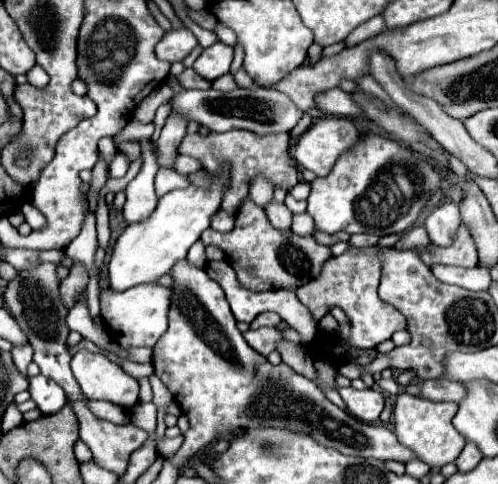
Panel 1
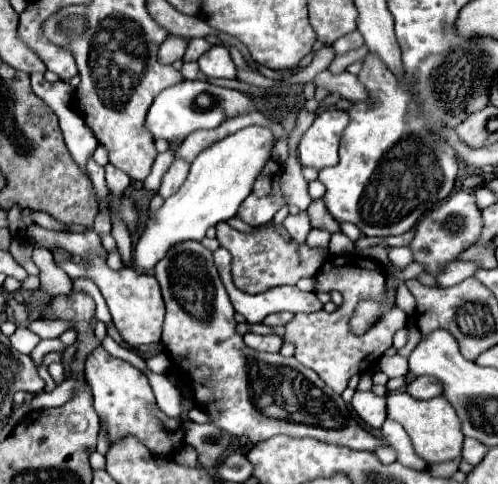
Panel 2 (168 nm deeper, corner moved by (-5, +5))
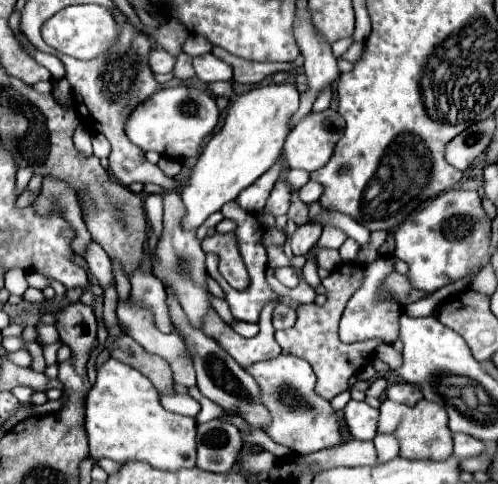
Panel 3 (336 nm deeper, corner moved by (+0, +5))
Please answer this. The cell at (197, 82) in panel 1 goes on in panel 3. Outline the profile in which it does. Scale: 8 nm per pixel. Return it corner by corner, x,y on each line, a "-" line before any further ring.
181,52
179,56
177,56
177,64
175,64
175,70
173,70
173,74
175,74
175,78
179,78
179,80
189,80
189,78
193,78
195,76
195,70
193,70
193,66
191,66
191,56
189,54
185,54
185,52

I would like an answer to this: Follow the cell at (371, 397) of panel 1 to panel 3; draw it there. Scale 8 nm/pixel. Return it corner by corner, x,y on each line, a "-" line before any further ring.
349,400
345,406
345,422
355,440
373,440
377,434
379,410
371,408
367,402

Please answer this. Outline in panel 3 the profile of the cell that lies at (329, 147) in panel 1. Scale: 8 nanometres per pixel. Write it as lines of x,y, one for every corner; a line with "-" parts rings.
325,110
325,112
311,112
309,116
305,116
287,136
285,146
283,146
283,158
289,164
289,168
303,168
307,172
319,170
321,166
325,166
333,154
333,148
337,144
337,140
343,136
345,130
345,120
335,112
335,110

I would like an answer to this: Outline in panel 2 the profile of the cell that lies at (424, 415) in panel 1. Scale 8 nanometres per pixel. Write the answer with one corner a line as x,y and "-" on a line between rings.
392,392
386,397
387,417
402,424
406,434
412,440
412,446
416,454
428,464
438,464
446,460
456,460
462,452
462,432
460,432
460,422
458,416
454,414
454,408
446,398
436,396
430,400
414,400
406,392

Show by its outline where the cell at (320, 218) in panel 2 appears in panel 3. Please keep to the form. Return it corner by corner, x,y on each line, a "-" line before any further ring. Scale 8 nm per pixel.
293,196
293,200
291,200
291,208
289,208
287,216
289,216
297,226
307,224
307,222
309,222
309,208
307,208
307,204
303,204
297,196

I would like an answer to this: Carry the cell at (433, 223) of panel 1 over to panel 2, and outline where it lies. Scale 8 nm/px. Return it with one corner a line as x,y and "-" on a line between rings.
458,190
448,196
438,208
424,214
414,226
414,238
408,248
414,254
414,262
420,262
424,270
432,276
440,274
448,262
458,260
458,256
480,240
482,234
482,212
476,206
476,198
470,190

